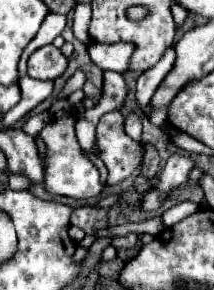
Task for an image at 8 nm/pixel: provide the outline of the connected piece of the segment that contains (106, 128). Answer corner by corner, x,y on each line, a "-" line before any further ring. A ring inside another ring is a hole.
112,111
100,117
96,129
96,145
100,149
100,159
108,167
108,185
116,185
130,177
140,165
142,143
132,141
124,131
124,117
120,111

